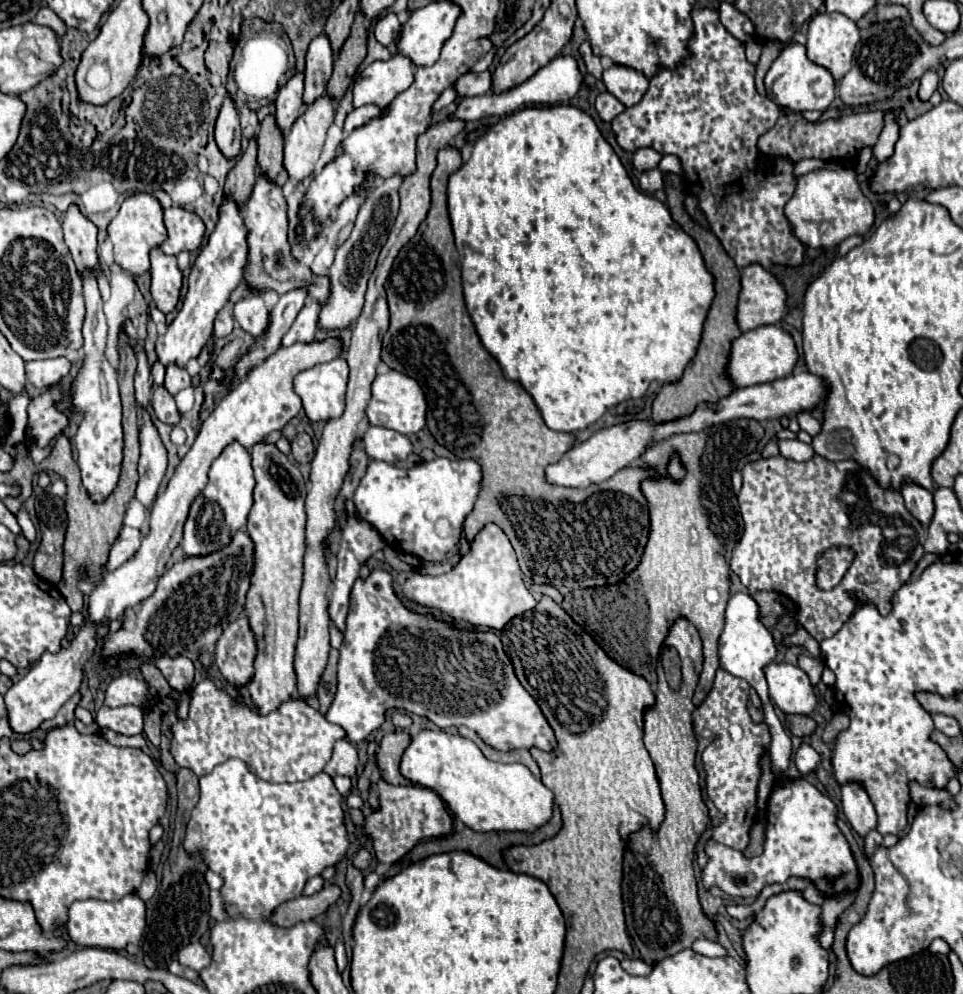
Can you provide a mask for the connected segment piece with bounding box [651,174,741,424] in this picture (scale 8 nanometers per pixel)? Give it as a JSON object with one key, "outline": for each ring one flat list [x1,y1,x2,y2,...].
{"outline":[[665,174,665,192,667,192,667,206,671,210,671,216,673,220,687,232,695,238,695,242,699,244,699,250,705,258,705,264,707,264,707,270,713,274,715,278,715,290,717,290,717,296,713,300,713,306,709,310,709,316,705,320,705,328,703,328,703,338,701,338,701,344,699,344,699,350,697,350,697,356,689,362,689,366,685,368,683,372,683,378,675,384,665,384,661,388,661,394,657,394,655,402,653,402,653,416,651,416,651,422,653,424,663,424,663,422,673,422,673,420,679,420,679,418,685,418,689,416,691,412,695,412,695,408,701,404,701,402,717,402,725,396,729,396,735,386,731,384,731,380,727,378,725,370,727,370,727,362,729,362,729,352,731,352,731,342,735,338,741,336,741,328,735,324,735,308,737,308,737,298,739,298,739,268,735,266,735,262,727,256,727,252,723,250,723,246,719,244,719,238,699,226,685,210,683,206,683,184,681,184,681,176,677,174]]}

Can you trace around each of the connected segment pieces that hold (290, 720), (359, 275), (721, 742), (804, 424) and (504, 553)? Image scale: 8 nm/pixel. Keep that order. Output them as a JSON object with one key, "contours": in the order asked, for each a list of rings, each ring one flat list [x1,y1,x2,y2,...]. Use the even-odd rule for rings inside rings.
{"contours":[[[209,678,191,690,189,714,171,728,171,754,179,768,189,768,197,776,211,772,217,764,237,756,247,768,267,782,303,782,319,774,331,758,333,744,345,738,343,728,327,722,303,698,289,698,275,712,263,716,241,696,231,696]],[[391,176,389,180,381,180,371,188,371,192,367,194,367,198,363,200,363,204,359,208,351,236,345,240,345,244,341,244,337,248,335,262,329,268,331,292,329,292,327,300,321,302,321,312,319,312,319,328,321,330,327,330,327,332,329,330,345,330,345,328,353,326,355,320,359,318,359,314,363,310,363,302,365,302,369,276,375,270,379,252,381,252,383,244,387,242,389,230,395,224,395,218,399,212,401,182,403,182,401,176]],[[719,670,715,675,713,690,707,694,703,704,697,706,693,712,695,734,702,738,715,736,713,744,709,744,701,754,705,768,707,796,713,800,715,808,725,814,725,822,713,828,713,840,735,850,745,850,749,844,749,830,755,818,757,782,761,774,759,760,771,742,767,726,763,722,755,724,751,720,747,712,747,700,749,700,749,684,745,680,731,676,725,670]],[[801,412,797,420,799,420,801,430,805,430,809,436,817,436,821,432,821,424,809,412]],[[485,524,471,540,469,550,449,572,441,576,413,572,401,588,407,600,439,610,453,620,469,622,475,628,485,626,489,630,501,630,511,618,533,610,537,604,523,582,523,572,517,564,515,550,497,524]]]}

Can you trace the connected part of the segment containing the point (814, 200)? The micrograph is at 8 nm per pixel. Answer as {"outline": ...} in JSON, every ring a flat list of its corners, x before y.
{"outline":[[817,168,799,176,797,188,785,204,785,216,803,244,811,248,833,248,853,234,867,234,875,222,875,208,865,198,853,170]]}

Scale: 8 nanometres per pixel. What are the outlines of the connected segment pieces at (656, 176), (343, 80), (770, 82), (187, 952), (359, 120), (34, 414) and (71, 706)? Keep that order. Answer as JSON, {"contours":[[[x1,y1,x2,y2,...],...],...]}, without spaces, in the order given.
{"contours":[[[653,168,653,170,643,172,641,178,639,178,639,188,643,192,649,192,649,194,661,190,663,188,663,174,659,172,659,168]],[[363,12,355,14,355,22,351,26,351,34,345,40,343,48,339,50,333,66,333,76,327,84,327,94,329,96,343,96,351,80,355,78,355,72,359,64,363,62,367,52,367,18]],[[793,42,791,46,787,46,777,60,771,64,767,78,765,78,765,88,767,88,767,96,777,104,777,106,785,106,791,108,795,112,803,112,803,110,827,110,827,106,833,102,835,98,835,80,831,76,831,72,827,72,827,68,811,62,805,54,805,46]],[[195,942,195,944,185,946,185,948,179,952,179,962,181,962,183,966,195,970,195,972,201,972,207,964,211,964,211,956,209,956,209,952,207,952,199,942]],[[373,104,353,110,353,112,345,118,345,124,343,124,345,132,353,132,355,128,359,128,359,126,367,124,367,120,371,120,373,116,379,116,379,114,381,114,381,110,383,110,381,106,373,106]],[[49,388,41,396,33,398,29,404,27,436,31,436,39,448,51,444,51,440,59,436,69,424,67,414,55,408,55,402,59,398,63,398,63,392,59,388]],[[77,692,59,712,57,712,57,716,55,718,51,718,51,720,45,720,43,724,41,724,41,728,43,730,51,730,51,728,57,728,57,726,65,726,65,724,69,724,69,722,73,722,73,718,75,718,75,708,77,708,77,704,79,704,79,700,81,700,81,694]]]}

